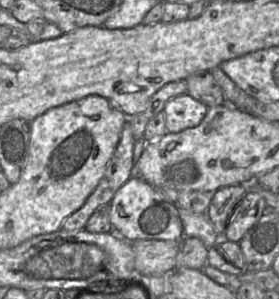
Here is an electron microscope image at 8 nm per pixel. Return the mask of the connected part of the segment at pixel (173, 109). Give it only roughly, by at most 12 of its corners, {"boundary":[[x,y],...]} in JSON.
{"boundary":[[187,93],[163,108],[168,133],[198,126],[208,107]]}

